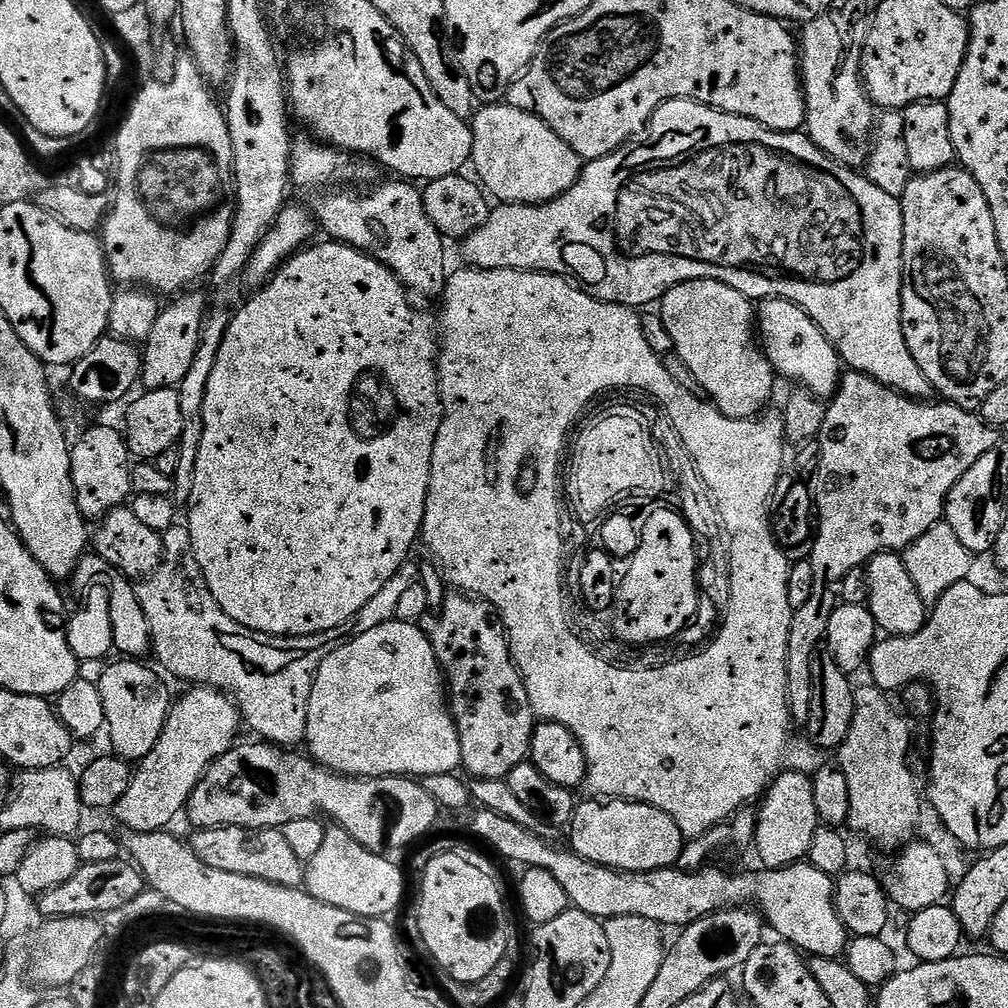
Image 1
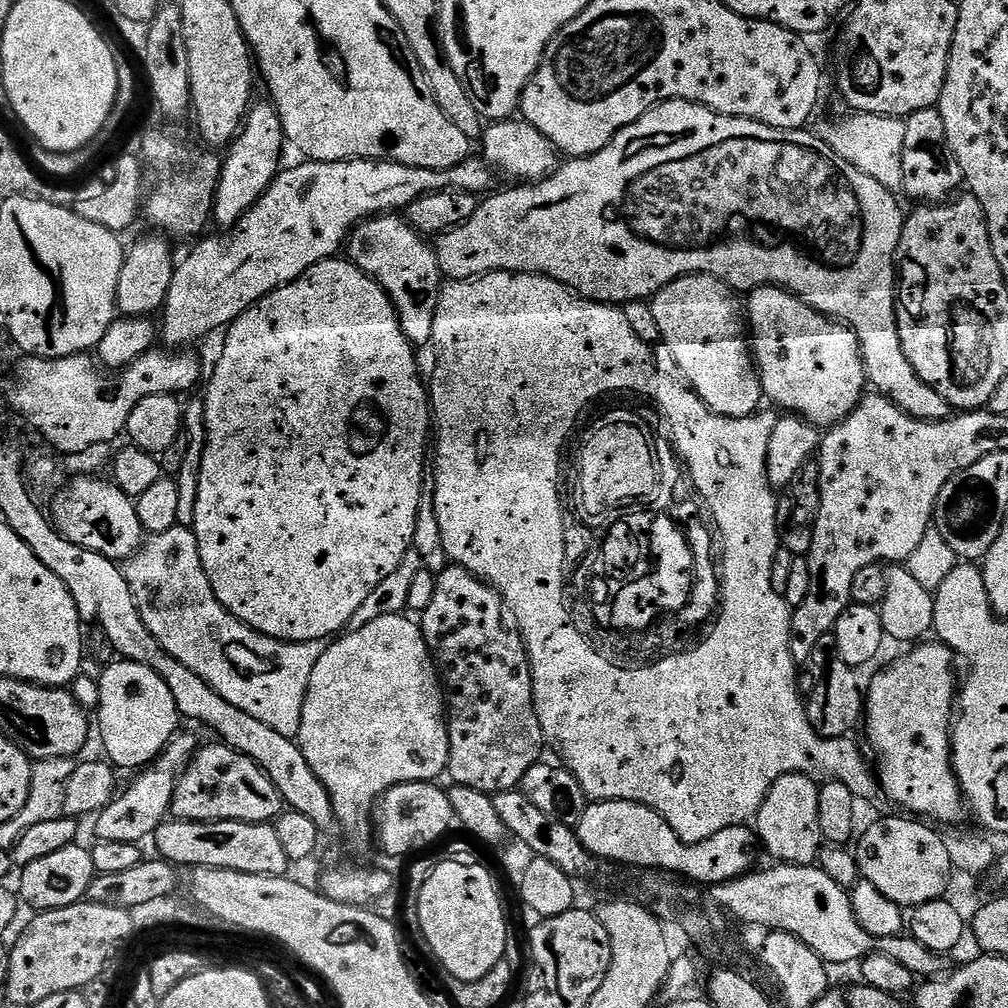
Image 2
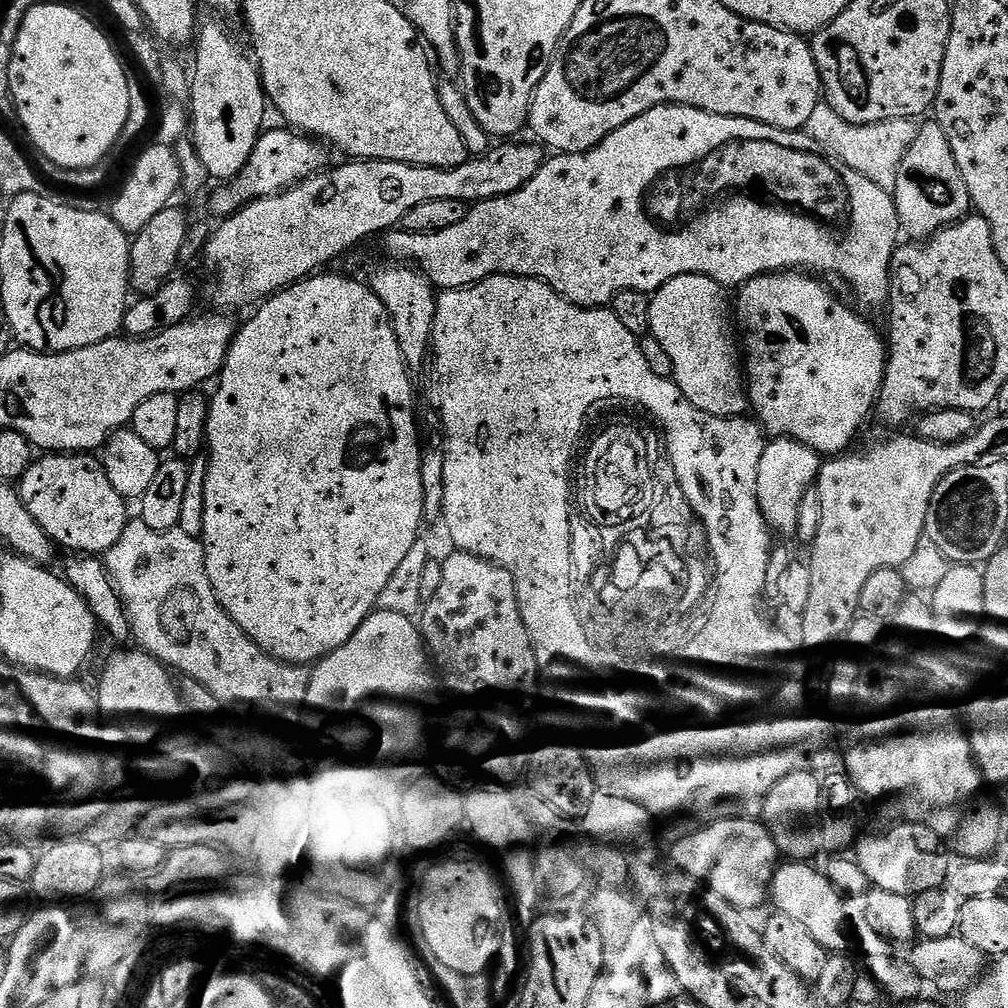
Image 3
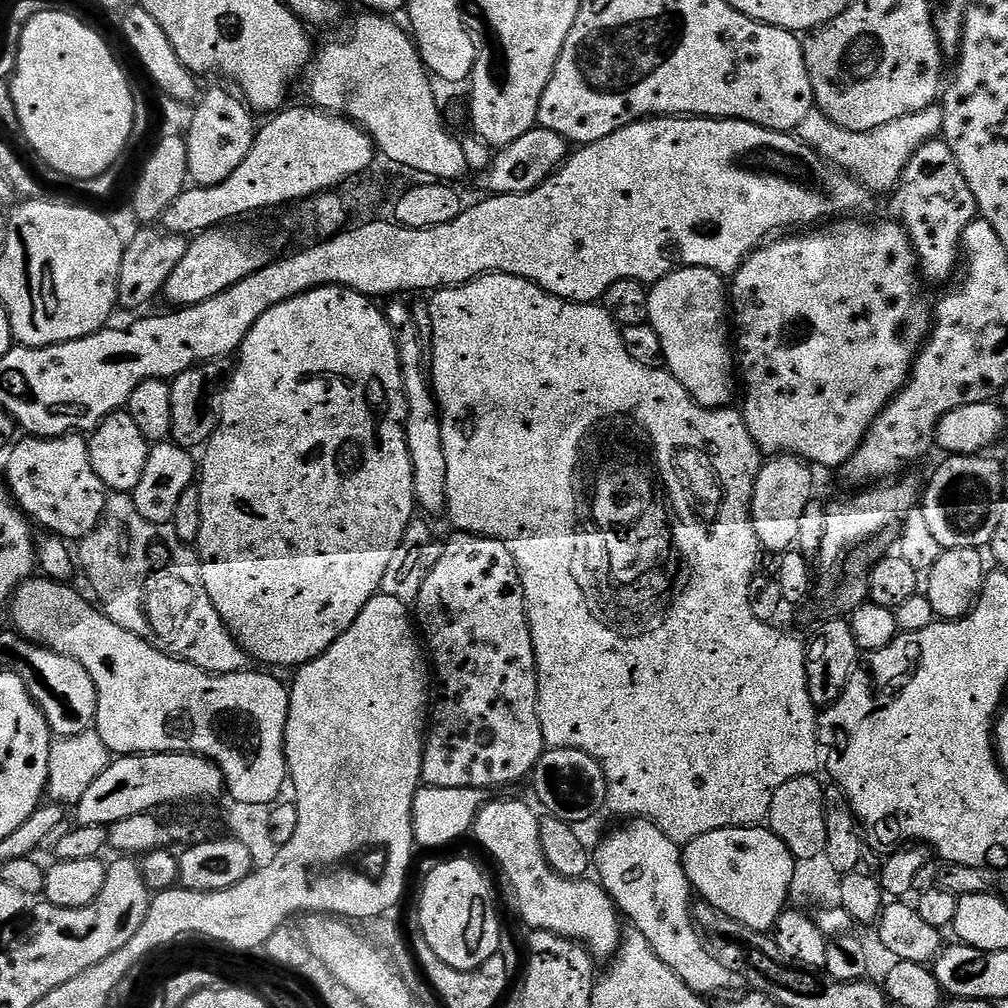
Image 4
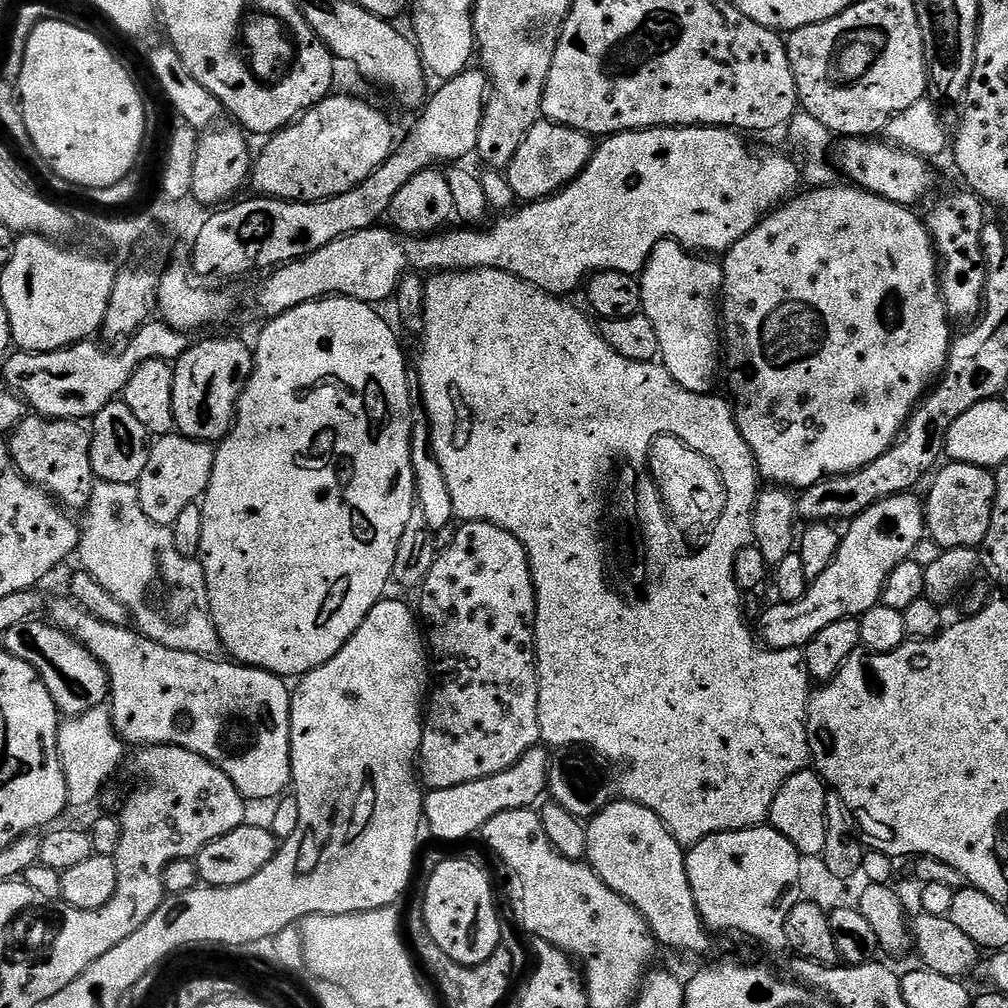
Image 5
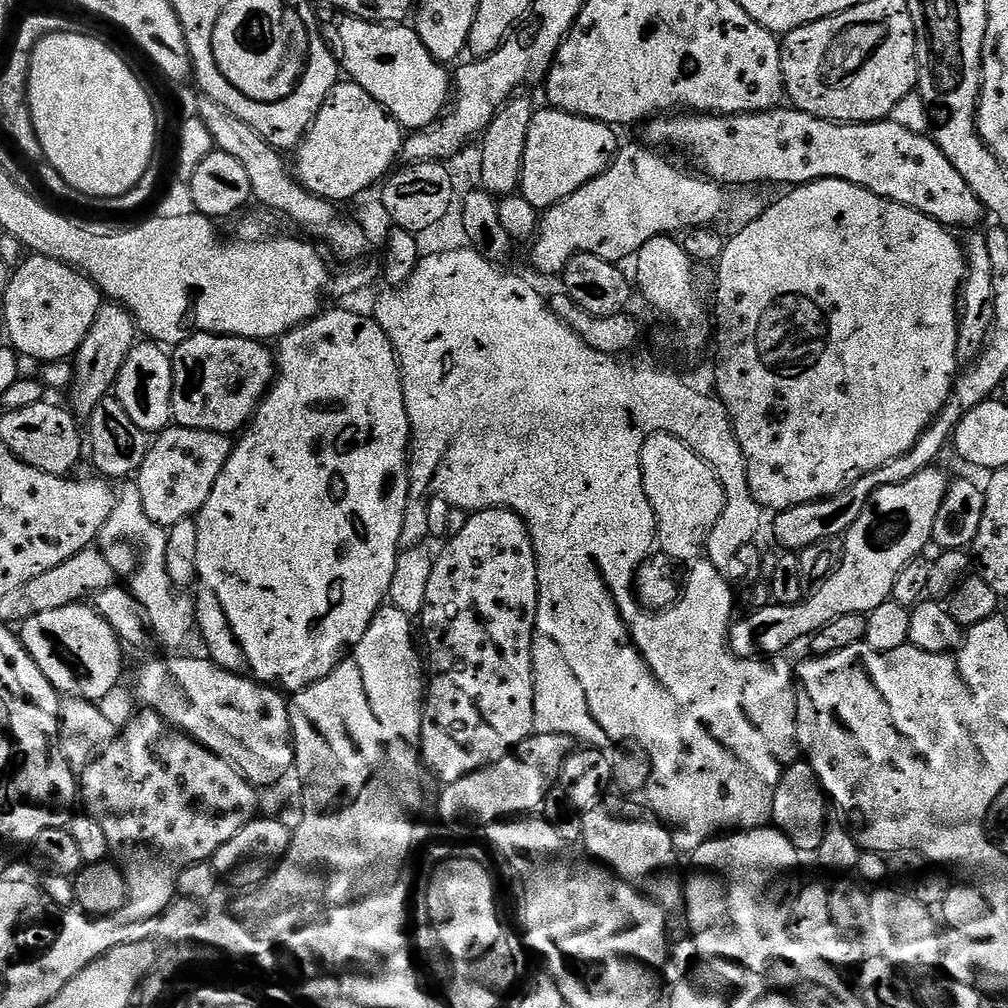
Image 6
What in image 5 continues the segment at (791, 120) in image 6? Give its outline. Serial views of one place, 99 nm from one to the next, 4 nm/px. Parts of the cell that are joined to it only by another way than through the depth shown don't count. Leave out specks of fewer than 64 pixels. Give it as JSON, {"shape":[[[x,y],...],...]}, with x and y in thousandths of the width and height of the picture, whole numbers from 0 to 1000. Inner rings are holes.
{"shape":[[[873,137],[834,138],[828,144],[827,159],[832,170],[836,174],[838,171],[845,178],[842,180],[846,184],[858,187],[861,190],[868,190],[888,202],[909,204],[925,187],[925,167],[921,164],[924,162],[918,156],[909,155],[906,151],[891,147]]]}

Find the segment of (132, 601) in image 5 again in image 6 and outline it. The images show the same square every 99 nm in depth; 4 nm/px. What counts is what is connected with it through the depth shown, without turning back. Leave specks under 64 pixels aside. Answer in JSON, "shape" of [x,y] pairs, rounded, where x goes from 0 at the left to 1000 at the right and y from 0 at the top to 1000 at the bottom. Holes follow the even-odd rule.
{"shape":[[[134,478],[120,480],[123,481],[118,481],[115,501],[105,518],[102,531],[107,532],[106,535],[111,538],[132,536],[141,545],[137,552],[138,559],[135,561],[135,566],[129,572],[133,593],[137,593],[137,597],[145,601],[147,617],[154,634],[156,631],[165,642],[171,643],[167,645],[182,644],[179,642],[195,626],[194,596],[186,586],[176,583],[165,565],[166,527],[149,514],[145,514],[145,506],[141,502],[141,490]]]}

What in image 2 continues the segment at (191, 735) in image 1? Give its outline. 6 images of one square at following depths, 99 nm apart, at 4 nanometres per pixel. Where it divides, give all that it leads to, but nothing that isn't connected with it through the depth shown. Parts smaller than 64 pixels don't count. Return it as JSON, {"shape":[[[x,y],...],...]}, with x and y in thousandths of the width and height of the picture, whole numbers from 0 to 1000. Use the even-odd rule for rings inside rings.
{"shape":[[[176,725],[175,729],[167,735],[163,745],[151,755],[150,764],[140,765],[136,769],[140,770],[124,786],[122,783],[103,803],[94,808],[95,827],[93,829],[95,833],[139,837],[146,829],[148,832],[154,826],[156,819],[168,813],[177,767],[196,745],[193,732],[183,725]]]}

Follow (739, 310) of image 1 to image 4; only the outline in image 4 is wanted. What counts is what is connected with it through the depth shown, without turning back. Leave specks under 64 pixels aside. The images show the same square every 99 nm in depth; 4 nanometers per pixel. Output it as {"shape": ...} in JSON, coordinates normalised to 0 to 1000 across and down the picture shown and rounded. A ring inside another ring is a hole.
{"shape":[[[675,264],[663,271],[657,277],[652,278],[646,283],[643,291],[643,320],[647,322],[647,326],[653,331],[653,339],[657,339],[657,351],[662,368],[667,370],[675,382],[685,391],[685,395],[688,395],[697,405],[719,405],[723,404],[726,398],[726,392],[732,389],[732,369],[728,364],[728,345],[724,340],[724,290],[720,285],[719,275],[708,268],[700,268],[699,266],[688,266],[686,264]]]}

